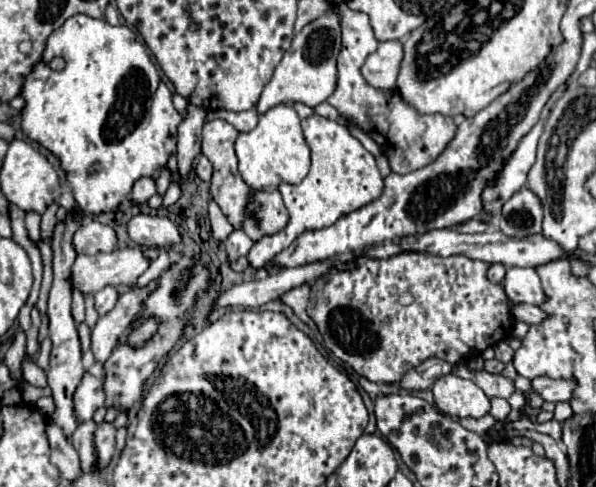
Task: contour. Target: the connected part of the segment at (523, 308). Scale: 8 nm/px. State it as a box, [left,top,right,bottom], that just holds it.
[510,304,546,324]

